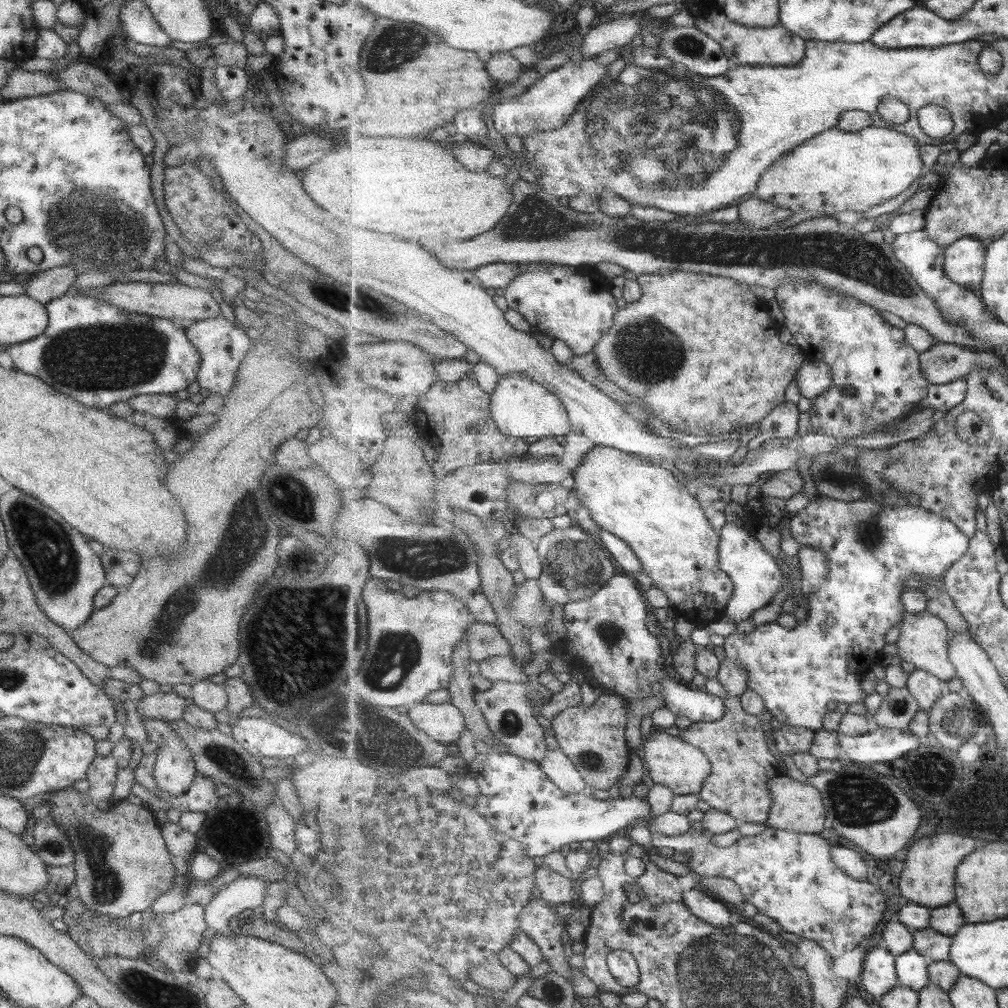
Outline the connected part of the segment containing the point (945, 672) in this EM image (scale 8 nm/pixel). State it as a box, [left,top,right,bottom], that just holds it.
[897,612,959,682]

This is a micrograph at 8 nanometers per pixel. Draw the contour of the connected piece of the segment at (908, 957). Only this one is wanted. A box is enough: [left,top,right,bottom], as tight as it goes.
[898,949,932,992]

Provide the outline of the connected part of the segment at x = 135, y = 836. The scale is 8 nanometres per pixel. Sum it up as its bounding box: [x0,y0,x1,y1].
[44,787,179,919]

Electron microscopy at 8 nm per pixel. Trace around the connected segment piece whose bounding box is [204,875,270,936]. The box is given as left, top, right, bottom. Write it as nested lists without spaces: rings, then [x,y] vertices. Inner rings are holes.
[[[243,875],[216,891],[210,903],[204,906],[208,927],[230,936],[230,918],[238,916],[246,908],[254,909],[262,905],[269,883],[260,877]]]

